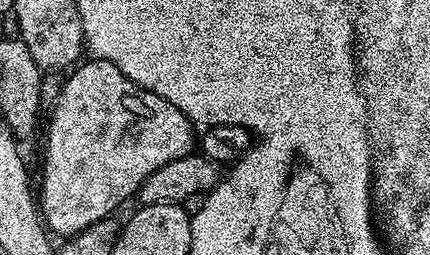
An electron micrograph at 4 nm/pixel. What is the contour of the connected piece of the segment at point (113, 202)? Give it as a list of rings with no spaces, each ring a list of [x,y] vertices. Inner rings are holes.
[[[90,57],[70,74],[73,75],[62,81],[57,101],[51,106],[53,115],[45,134],[45,163],[41,166],[41,196],[39,192],[39,213],[46,227],[54,235],[61,234],[62,239],[71,238],[91,224],[110,217],[112,210],[119,209],[136,195],[151,172],[159,172],[163,164],[187,156],[195,146],[194,123],[175,104],[167,104],[163,96],[139,88],[115,64]]]

